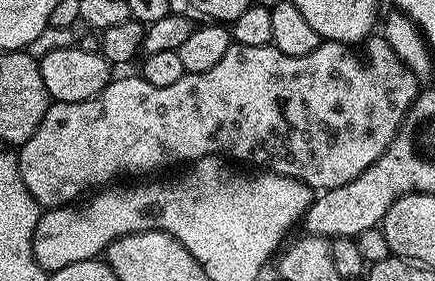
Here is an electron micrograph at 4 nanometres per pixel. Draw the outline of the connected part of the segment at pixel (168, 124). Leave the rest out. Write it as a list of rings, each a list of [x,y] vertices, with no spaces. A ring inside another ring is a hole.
[[[381,35],[370,36],[364,42],[364,49],[365,57],[360,57],[356,48],[343,45],[340,41],[322,40],[321,45],[315,47],[315,51],[311,51],[311,55],[292,57],[291,55],[283,55],[283,51],[279,51],[273,44],[249,47],[234,43],[229,46],[227,55],[223,55],[223,59],[219,59],[219,63],[215,63],[215,67],[211,67],[211,71],[186,73],[183,79],[179,79],[179,83],[171,83],[171,87],[155,87],[139,75],[121,78],[118,76],[91,99],[79,103],[53,101],[49,110],[43,115],[35,135],[31,135],[31,139],[27,139],[16,154],[19,175],[23,179],[27,191],[31,191],[31,195],[42,210],[57,209],[60,205],[72,205],[78,199],[84,198],[90,191],[112,186],[116,182],[113,181],[116,177],[141,179],[144,178],[141,177],[144,173],[153,173],[156,169],[167,168],[168,165],[182,164],[181,166],[184,166],[186,163],[200,161],[203,157],[220,157],[222,155],[234,162],[246,161],[249,164],[246,166],[249,167],[260,167],[270,173],[280,173],[282,177],[301,181],[314,191],[343,187],[343,183],[351,183],[351,179],[357,178],[367,167],[378,161],[379,156],[386,151],[391,139],[397,134],[398,127],[400,127],[407,110],[413,105],[419,92],[419,80],[416,75],[404,65],[399,55],[395,55],[395,51],[388,46]]]

